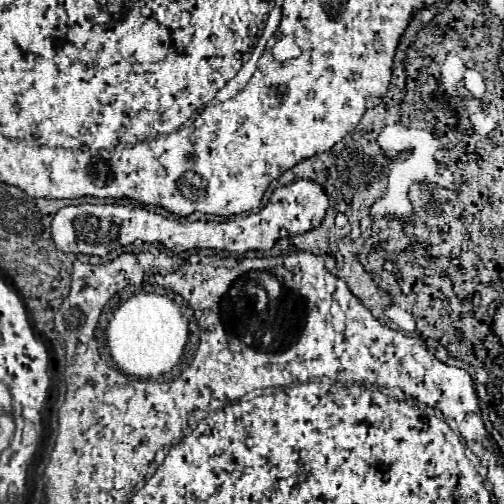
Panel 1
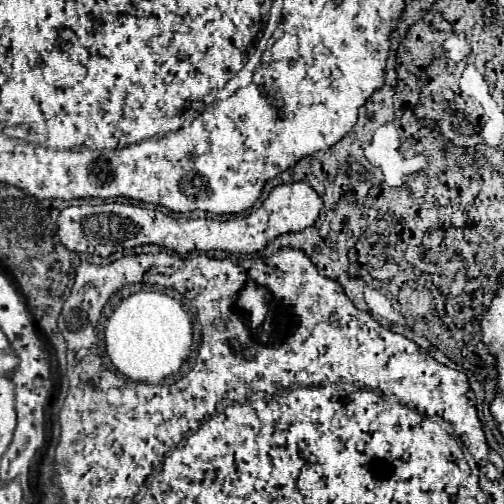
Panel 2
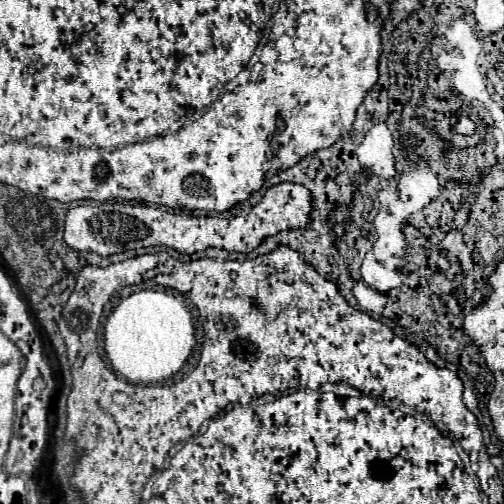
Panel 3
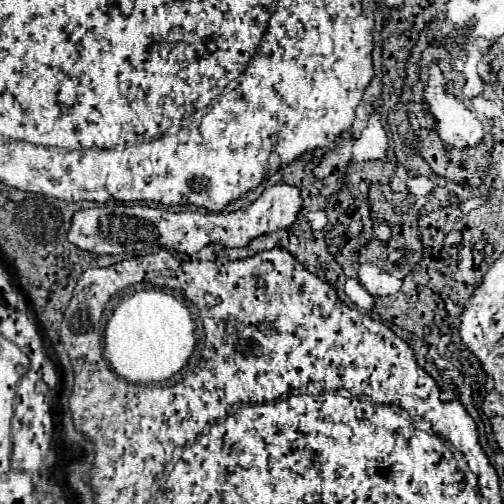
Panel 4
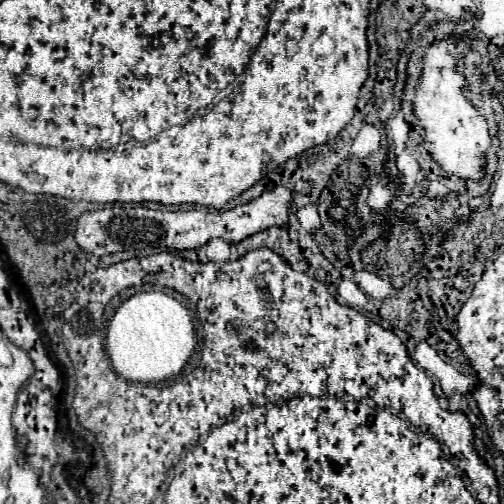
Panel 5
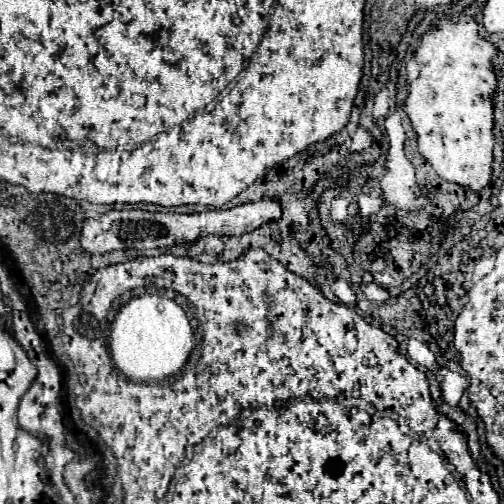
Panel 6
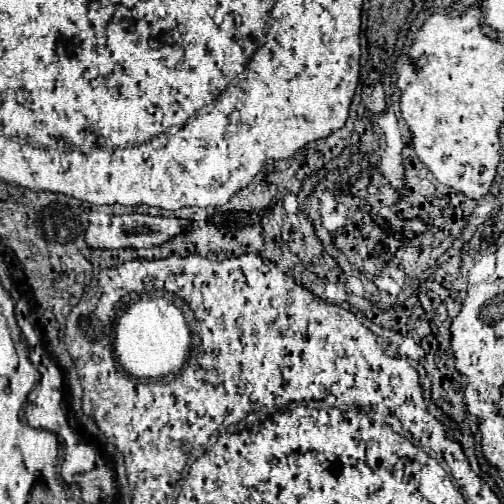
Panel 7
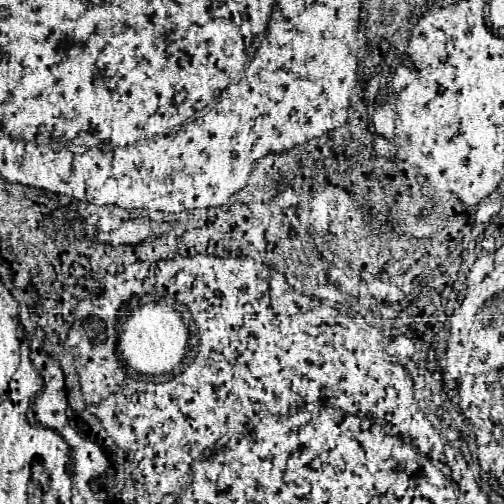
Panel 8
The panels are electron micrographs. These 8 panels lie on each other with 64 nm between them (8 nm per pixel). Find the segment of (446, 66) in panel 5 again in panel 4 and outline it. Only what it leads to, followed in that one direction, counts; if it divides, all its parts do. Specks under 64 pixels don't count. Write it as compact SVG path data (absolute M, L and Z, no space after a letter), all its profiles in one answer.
M436 64L430 66L430 84L424 90L424 100L436 116L436 130L440 138L454 146L464 148L482 142L484 128L474 114L448 92L448 82Z

